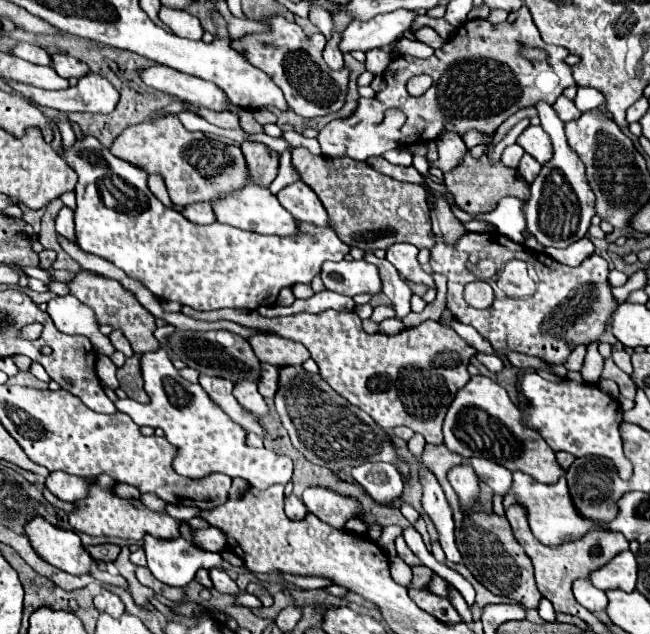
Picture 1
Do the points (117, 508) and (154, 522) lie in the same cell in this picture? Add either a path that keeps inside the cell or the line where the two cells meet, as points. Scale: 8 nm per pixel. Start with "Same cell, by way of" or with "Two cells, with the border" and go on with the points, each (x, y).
Same cell, by way of (136, 526)

